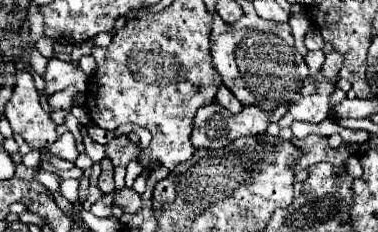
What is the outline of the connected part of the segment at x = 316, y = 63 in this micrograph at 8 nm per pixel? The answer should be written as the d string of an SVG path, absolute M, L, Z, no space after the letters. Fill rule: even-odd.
M322 50L313 52L309 51L304 59L309 68L308 79L310 79L310 81L314 81L314 77L316 77L318 71L322 68L325 60L325 54Z

